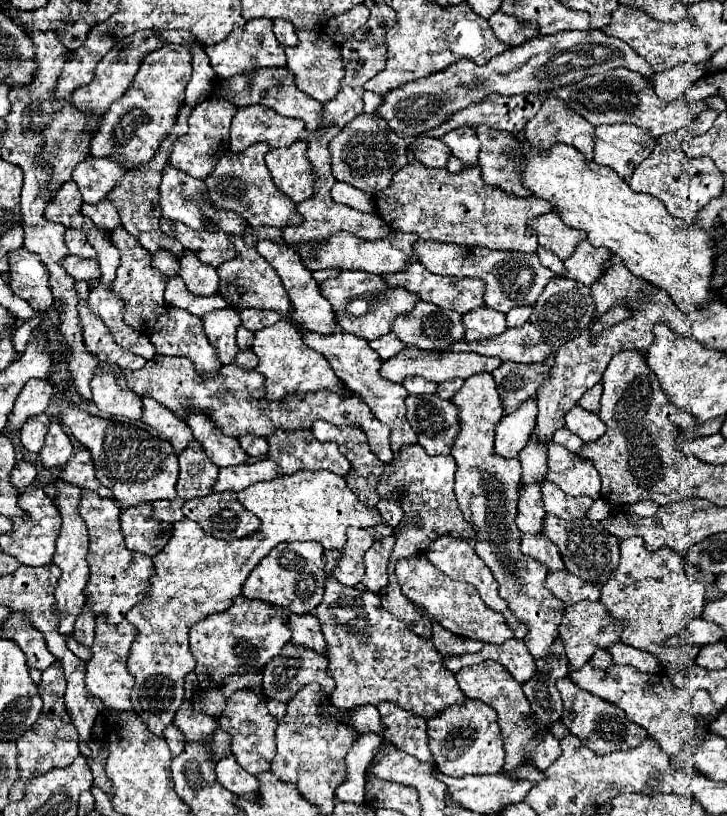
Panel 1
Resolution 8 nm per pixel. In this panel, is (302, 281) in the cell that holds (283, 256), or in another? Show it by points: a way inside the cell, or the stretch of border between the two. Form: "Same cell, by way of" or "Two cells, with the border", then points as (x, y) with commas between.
Same cell, by way of (288, 273)

